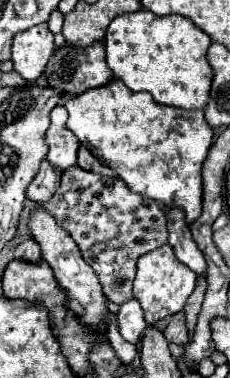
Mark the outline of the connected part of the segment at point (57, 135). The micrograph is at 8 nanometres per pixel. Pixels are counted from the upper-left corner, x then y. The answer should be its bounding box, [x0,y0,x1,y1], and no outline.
[44,105,78,171]

